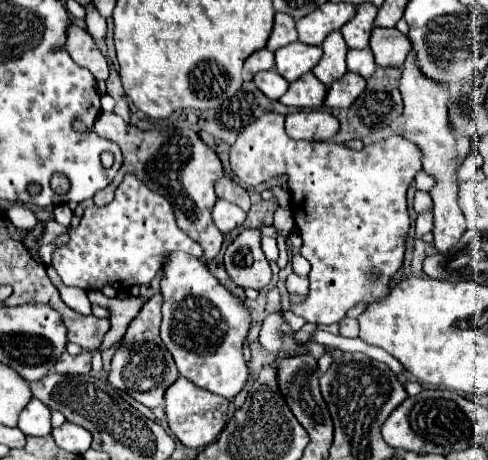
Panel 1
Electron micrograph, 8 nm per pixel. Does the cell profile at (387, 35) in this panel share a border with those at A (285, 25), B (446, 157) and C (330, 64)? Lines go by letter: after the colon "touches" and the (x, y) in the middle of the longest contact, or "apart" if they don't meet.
A: apart
B: touches (406, 58)
C: apart

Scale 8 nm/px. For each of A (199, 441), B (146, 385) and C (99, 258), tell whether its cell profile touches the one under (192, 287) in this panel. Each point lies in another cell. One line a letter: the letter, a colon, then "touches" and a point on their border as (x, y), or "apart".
A: touches (204, 388)
B: touches (162, 340)
C: touches (182, 251)

